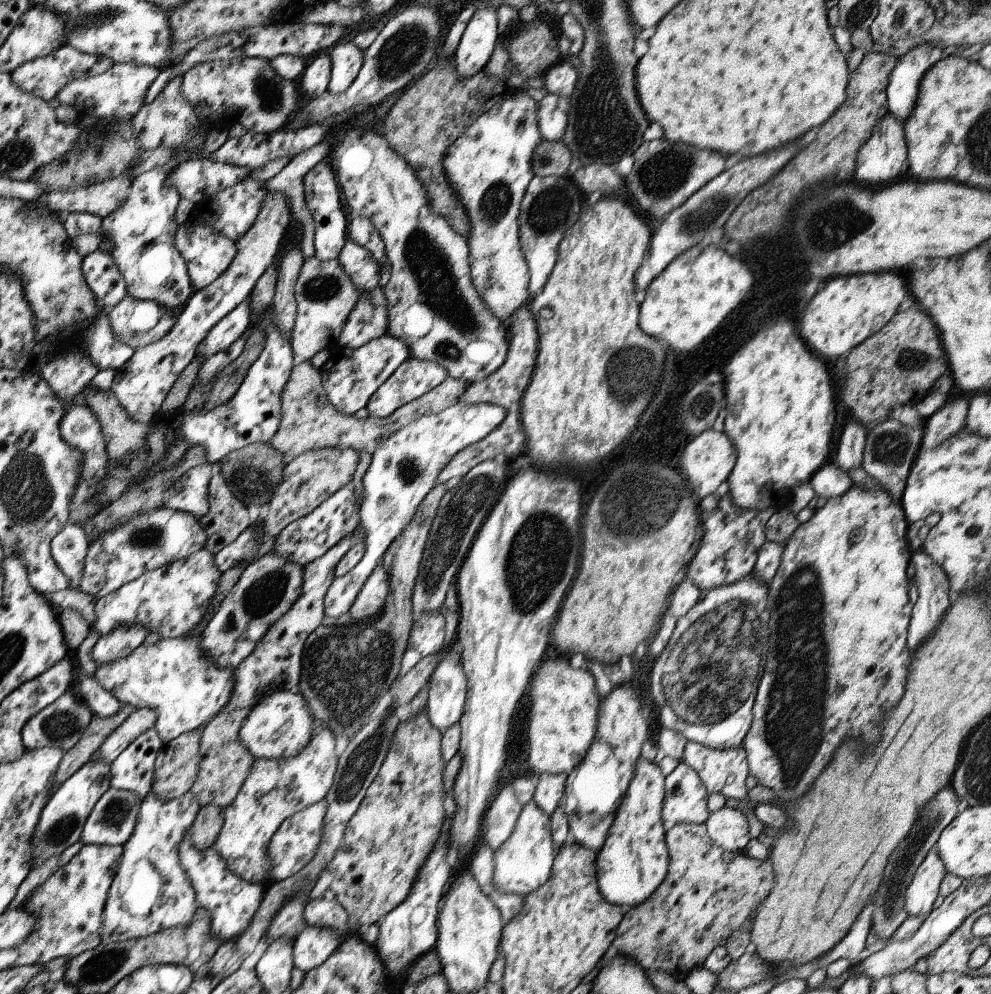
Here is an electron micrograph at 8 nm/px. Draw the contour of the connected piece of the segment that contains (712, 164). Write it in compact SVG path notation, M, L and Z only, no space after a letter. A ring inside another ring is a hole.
M664 138L654 142L643 141L632 154L632 158L634 158L633 167L624 178L624 182L634 196L638 208L661 221L726 168L726 156L722 156L720 152L700 150L696 146L682 142L674 144L672 152L672 144Z

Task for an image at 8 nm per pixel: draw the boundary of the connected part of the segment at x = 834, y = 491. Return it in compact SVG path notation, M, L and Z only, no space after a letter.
M833 459L829 460L814 476L809 480L815 494L830 497L843 495L852 486L852 479L848 472L842 470Z

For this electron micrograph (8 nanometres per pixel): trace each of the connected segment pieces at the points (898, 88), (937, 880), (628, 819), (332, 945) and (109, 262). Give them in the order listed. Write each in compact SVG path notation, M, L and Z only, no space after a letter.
M922 44L901 56L892 69L887 86L887 108L903 124L916 104L925 72L942 58L943 48Z
M934 846L928 851L905 892L903 907L909 915L928 916L930 914L934 901L939 895L940 883L944 880L946 873L944 863Z
M642 755L638 757L634 776L616 809L604 844L597 851L597 859L595 860L596 880L600 892L608 902L626 909L643 903L663 883L668 872L669 852L661 817L665 799L665 776L659 767L659 762L660 758L658 758L658 762L649 762Z
M308 925L293 942L293 966L308 972L320 966L340 943L332 927Z
M96 249L87 254L83 260L82 272L88 286L96 295L97 306L103 308L107 315L128 295L124 277L108 251Z

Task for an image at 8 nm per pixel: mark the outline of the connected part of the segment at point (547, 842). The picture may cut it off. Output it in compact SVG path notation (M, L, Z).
M530 799L523 806L512 834L493 851L493 886L505 895L524 897L530 894L548 880L557 851L552 838L551 817Z

